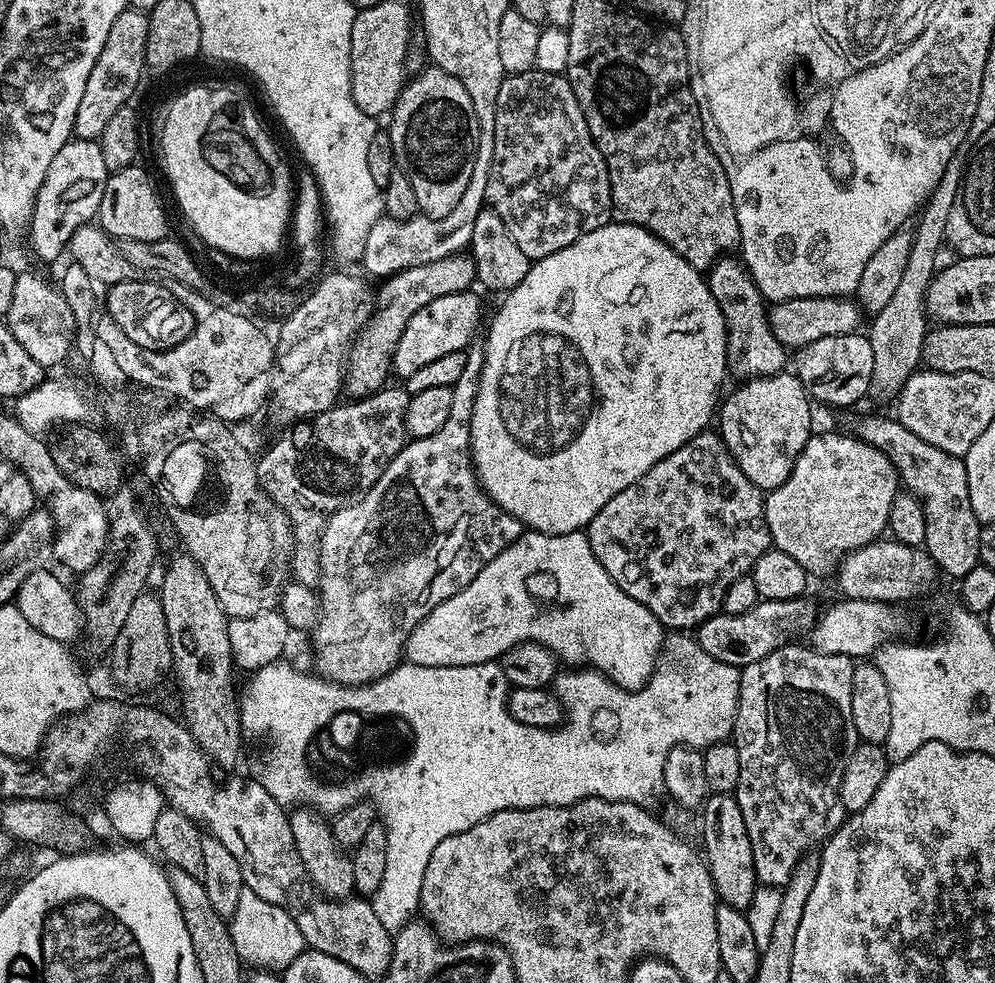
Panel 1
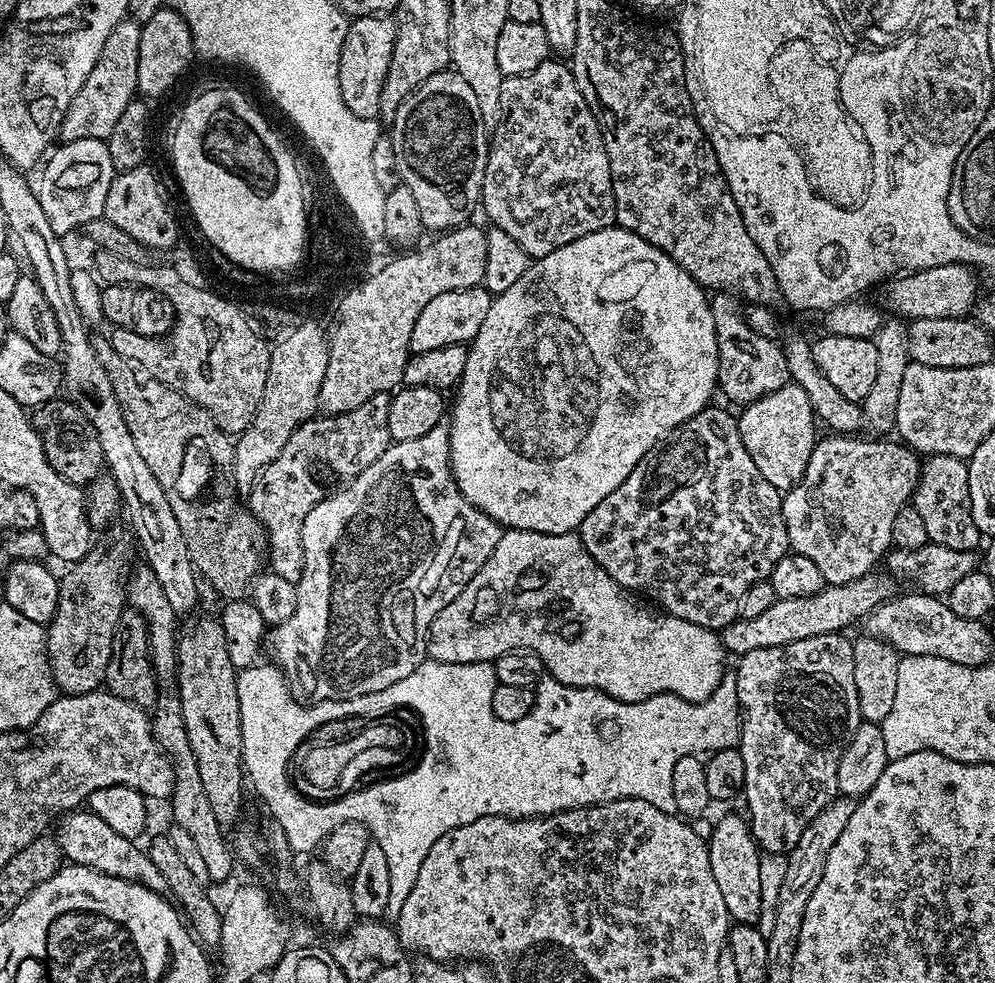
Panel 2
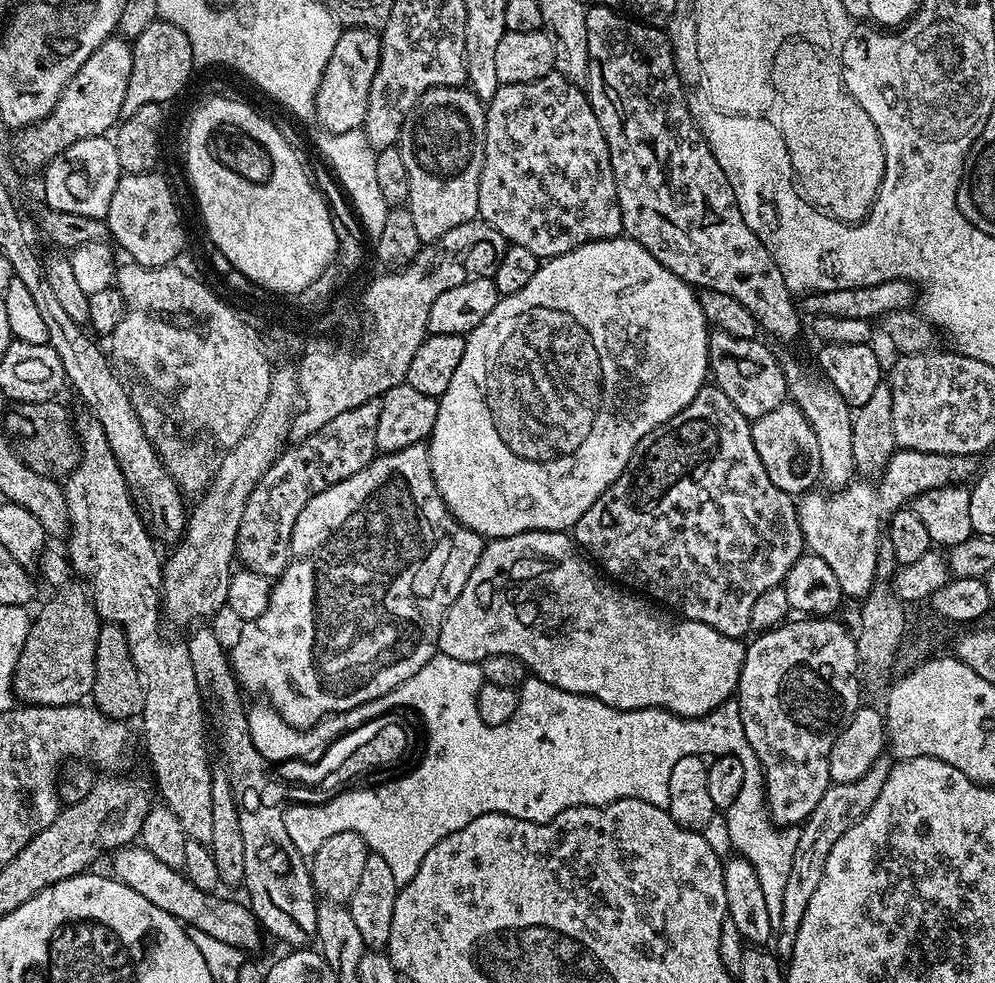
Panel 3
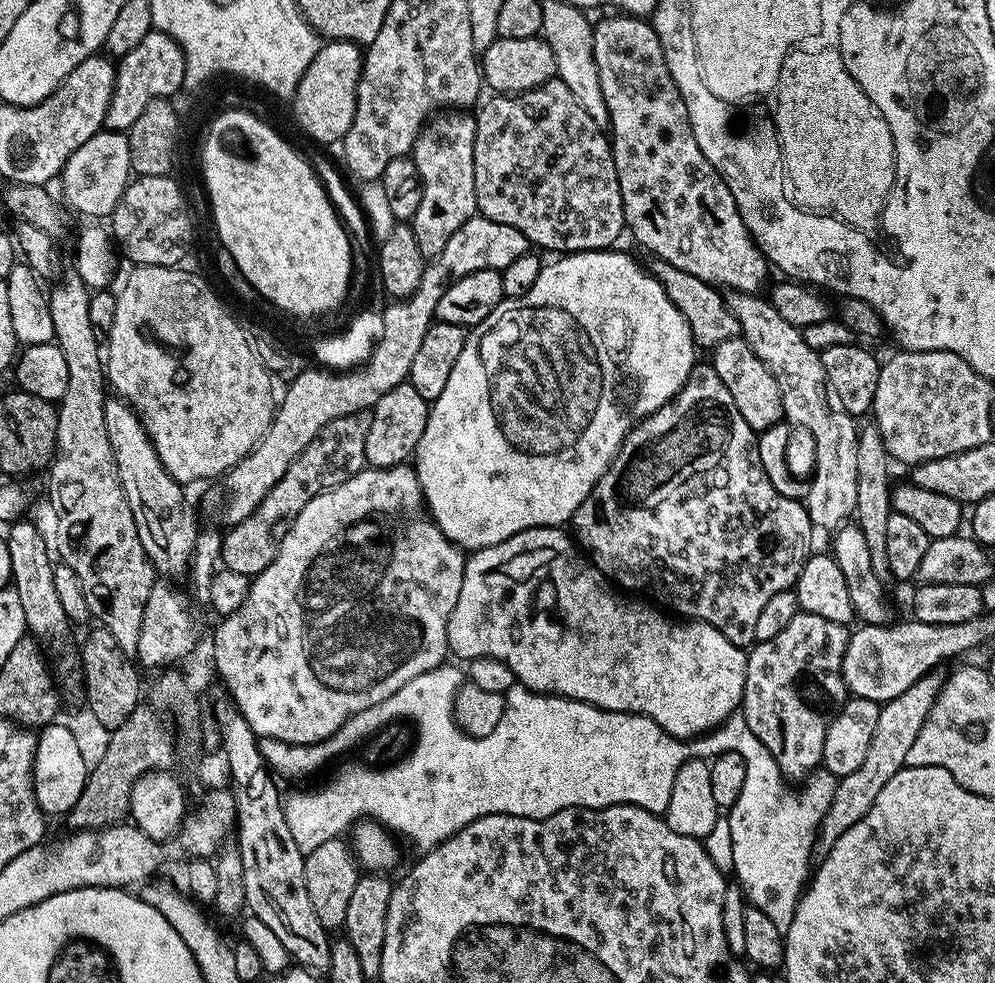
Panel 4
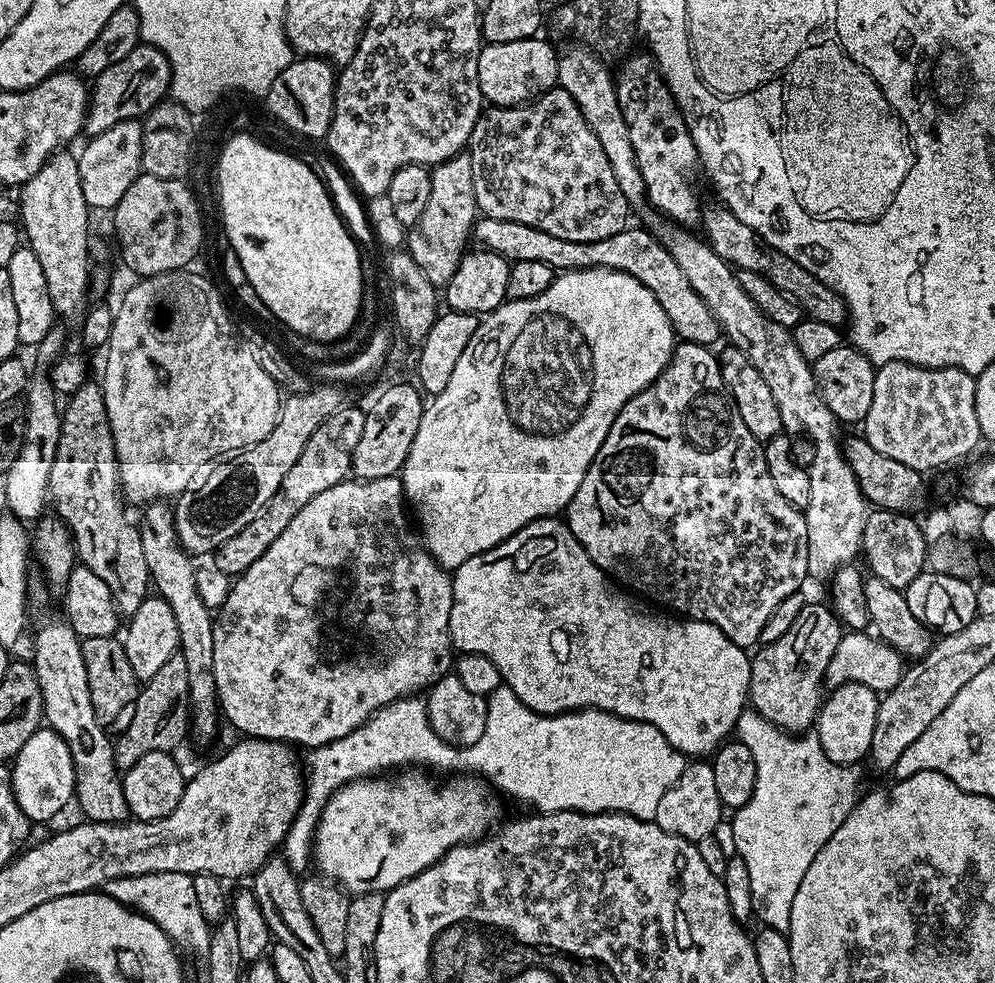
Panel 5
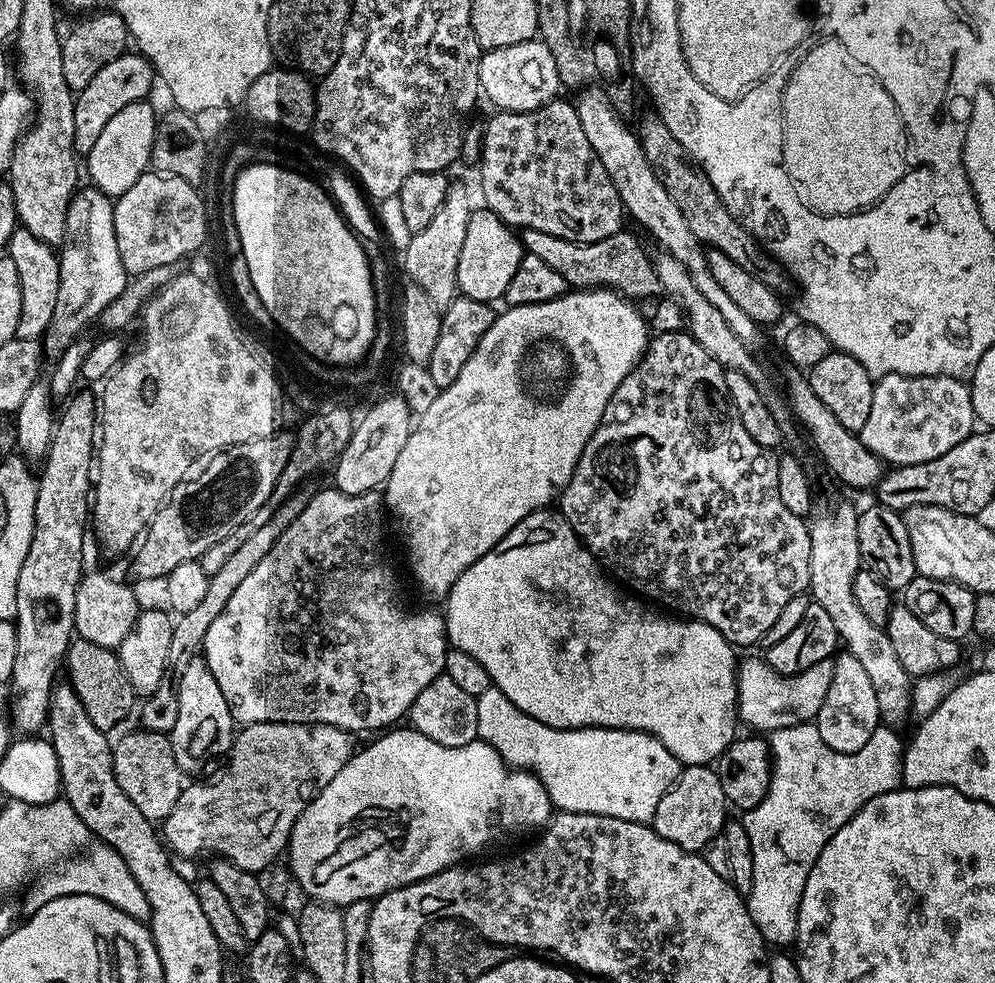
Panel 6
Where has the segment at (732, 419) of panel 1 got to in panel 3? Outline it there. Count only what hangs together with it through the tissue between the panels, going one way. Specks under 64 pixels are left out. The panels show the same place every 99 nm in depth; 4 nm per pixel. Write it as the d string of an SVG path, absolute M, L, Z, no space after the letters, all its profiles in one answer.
M785 402L778 410L770 410L770 414L751 421L751 426L754 450L758 450L758 458L762 458L762 466L766 466L766 474L770 474L770 482L774 482L778 490L799 498L817 487L821 479L818 438L814 438L814 430L799 406Z

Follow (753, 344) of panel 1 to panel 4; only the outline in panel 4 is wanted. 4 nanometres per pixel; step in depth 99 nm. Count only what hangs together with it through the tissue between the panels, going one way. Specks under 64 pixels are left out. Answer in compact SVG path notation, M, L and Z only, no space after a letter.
M743 338L727 340L711 349L710 363L712 369L722 378L726 390L730 390L730 398L734 398L734 406L738 406L738 414L746 418L746 426L759 434L765 432L770 426L784 420L784 407L782 406L782 390L778 390L778 382L774 382L774 374L766 370L766 362L750 350L750 346Z

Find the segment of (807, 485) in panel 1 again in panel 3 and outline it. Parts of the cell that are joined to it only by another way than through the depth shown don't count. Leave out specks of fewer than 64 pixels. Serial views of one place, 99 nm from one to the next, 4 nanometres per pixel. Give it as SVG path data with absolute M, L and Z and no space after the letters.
M902 448L897 450L885 466L884 471L875 477L874 482L868 478L853 479L839 490L824 491L809 490L799 497L796 513L800 529L804 535L805 549L811 555L821 556L830 570L838 578L838 586L842 586L845 597L857 596L863 598L872 589L876 581L876 567L878 566L878 546L886 532L886 525L891 516L899 508L905 507L909 502L915 501L917 496L935 488L944 488L947 484L967 485L977 475L978 462L976 456L963 456L962 454L930 454L922 450Z

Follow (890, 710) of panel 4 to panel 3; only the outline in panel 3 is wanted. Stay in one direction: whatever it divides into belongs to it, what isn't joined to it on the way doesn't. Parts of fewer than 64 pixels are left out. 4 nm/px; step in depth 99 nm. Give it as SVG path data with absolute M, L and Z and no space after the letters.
M887 755L876 759L874 766L858 782L831 783L822 794L822 802L814 806L802 827L799 829L798 850L794 850L794 863L790 865L790 878L786 881L785 897L782 898L782 922L774 936L774 948L781 957L787 958L794 950L794 938L798 934L798 926L802 926L802 914L806 914L806 906L810 906L810 897L818 890L818 882L822 882L822 874L826 866L826 858L830 850L834 850L834 842L854 826L874 806L874 798L878 798L882 786L886 786L886 778L890 774L893 761Z

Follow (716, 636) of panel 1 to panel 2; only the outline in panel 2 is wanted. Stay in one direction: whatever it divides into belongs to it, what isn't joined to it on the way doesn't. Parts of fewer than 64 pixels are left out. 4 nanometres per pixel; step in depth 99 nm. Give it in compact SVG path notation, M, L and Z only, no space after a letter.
M873 570L854 582L825 585L822 591L809 597L776 600L765 613L755 618L738 618L721 629L720 637L725 651L739 658L756 649L788 645L802 638L817 637L818 634L845 631L844 628L863 621L878 605L897 595L898 582L886 572L878 573Z

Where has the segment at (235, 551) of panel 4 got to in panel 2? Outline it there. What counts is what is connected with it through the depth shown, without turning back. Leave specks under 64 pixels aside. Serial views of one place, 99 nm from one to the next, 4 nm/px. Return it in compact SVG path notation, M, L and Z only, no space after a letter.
M387 392L374 394L374 398L362 402L358 410L346 410L342 414L317 415L300 424L290 442L282 446L282 454L262 470L246 493L246 507L268 533L267 563L278 578L295 584L304 569L302 552L302 522L306 514L327 498L333 490L353 480L366 466L374 466L388 445L390 438L390 402Z

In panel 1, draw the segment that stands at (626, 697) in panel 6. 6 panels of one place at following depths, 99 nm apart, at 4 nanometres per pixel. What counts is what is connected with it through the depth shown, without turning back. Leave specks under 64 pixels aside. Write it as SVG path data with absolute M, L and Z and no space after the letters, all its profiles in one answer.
M528 530L525 531L524 535L519 536L514 543L507 544L502 550L502 554L498 554L489 564L482 566L482 570L473 578L470 586L458 590L458 594L446 598L446 602L434 606L434 610L430 614L426 614L426 618L422 618L422 622L409 634L408 641L404 644L403 659L409 664L417 664L418 666L474 666L475 664L491 664L499 661L500 657L505 652L509 652L514 646L531 642L546 646L556 655L557 661L564 663L565 660L565 665L591 666L597 672L603 672L620 688L633 689L644 685L653 672L655 672L665 639L666 629L661 624L660 619L649 608L642 606L642 602L630 598L630 594L626 594L626 590L622 590L622 586L618 586L618 582L614 582L614 578L610 578L610 574L606 574L602 562L598 562L598 558L594 558L594 550L590 550L590 542L583 531L562 534L561 536L551 536L550 534Z

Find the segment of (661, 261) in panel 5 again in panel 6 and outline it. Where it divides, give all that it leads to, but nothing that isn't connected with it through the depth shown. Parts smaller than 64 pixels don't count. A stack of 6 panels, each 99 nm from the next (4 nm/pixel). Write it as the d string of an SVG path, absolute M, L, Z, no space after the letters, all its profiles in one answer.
M526 228L519 233L519 238L525 253L542 258L542 262L558 270L558 274L566 278L569 289L609 288L619 296L639 302L645 313L652 312L650 328L653 333L681 331L685 327L686 317L680 303L670 296L662 295L653 257L648 257L643 242L628 231L610 234L610 238L598 238L598 242L570 242L566 238L554 238L554 234L545 234L543 230Z

